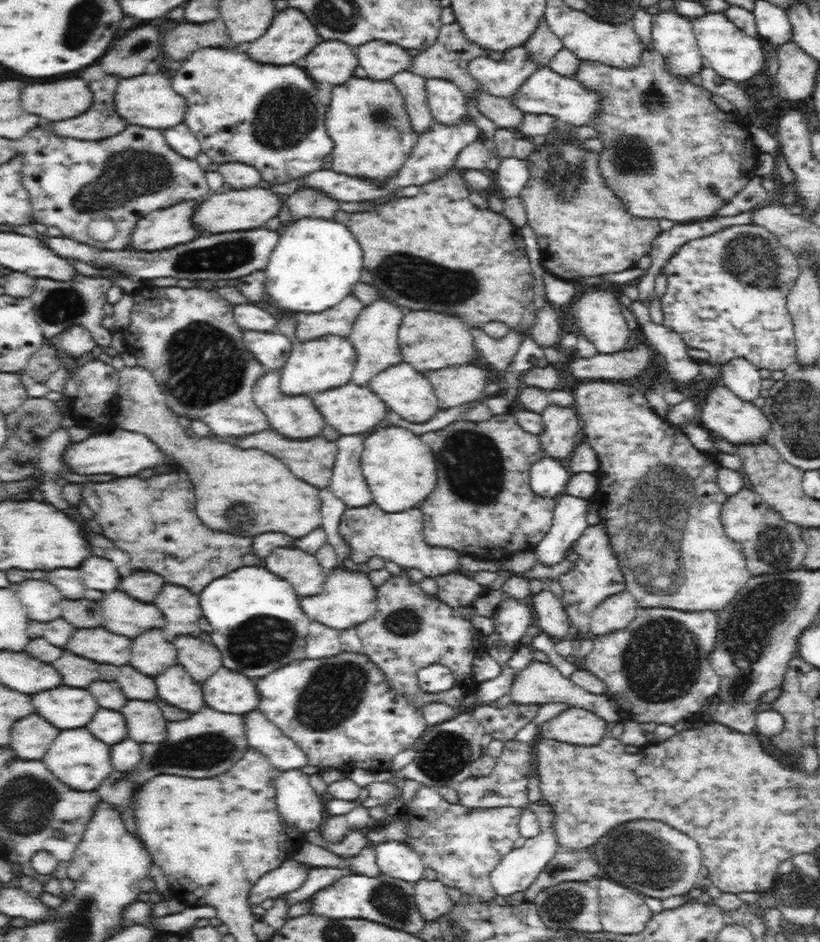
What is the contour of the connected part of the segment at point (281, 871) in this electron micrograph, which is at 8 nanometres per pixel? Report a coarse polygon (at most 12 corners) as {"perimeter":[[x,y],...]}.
{"perimeter":[[290,858],[248,891],[250,908],[298,890],[306,878]]}

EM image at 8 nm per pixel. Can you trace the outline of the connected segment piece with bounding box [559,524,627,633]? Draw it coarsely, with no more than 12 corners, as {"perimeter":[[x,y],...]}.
{"perimeter":[[602,524],[572,548],[575,567],[559,576],[570,626],[591,631],[594,609],[627,590]]}

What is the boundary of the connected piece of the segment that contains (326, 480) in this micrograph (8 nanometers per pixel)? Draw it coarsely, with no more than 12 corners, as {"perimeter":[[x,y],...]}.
{"perimeter":[[270,430],[235,440],[271,454],[318,490],[330,484],[336,445],[291,442]]}

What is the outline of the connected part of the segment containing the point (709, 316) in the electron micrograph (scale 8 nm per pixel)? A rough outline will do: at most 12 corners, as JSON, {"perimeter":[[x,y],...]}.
{"perimeter":[[728,226],[663,266],[662,324],[722,365],[797,364],[796,253]]}

